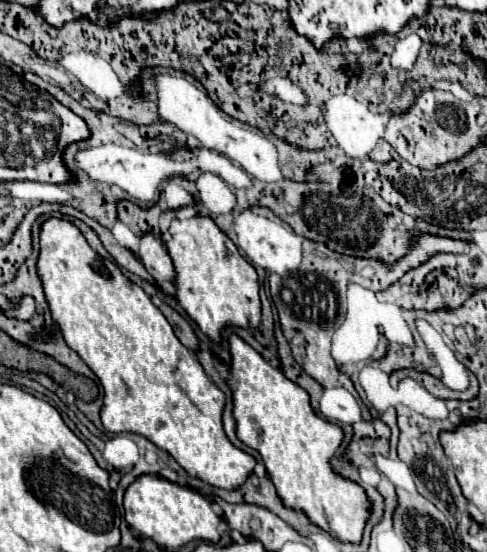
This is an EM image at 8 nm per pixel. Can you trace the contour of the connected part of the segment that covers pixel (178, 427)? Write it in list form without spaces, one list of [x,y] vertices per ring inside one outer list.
[[[47,218],[43,224],[41,224],[41,230],[39,230],[39,258],[37,258],[37,274],[39,274],[39,280],[43,284],[43,292],[45,292],[45,298],[47,298],[47,304],[49,304],[49,310],[51,310],[51,316],[53,316],[53,322],[61,328],[61,334],[67,342],[69,348],[73,348],[81,360],[93,370],[93,374],[99,378],[101,386],[103,386],[103,408],[101,408],[101,422],[105,426],[107,432],[113,432],[113,434],[119,434],[119,432],[133,432],[133,434],[141,434],[145,436],[147,440],[151,440],[155,446],[167,450],[185,470],[189,476],[193,478],[199,478],[211,486],[217,486],[217,488],[225,488],[225,490],[231,490],[231,488],[237,488],[245,482],[245,478],[253,472],[253,466],[255,466],[255,458],[251,454],[247,454],[245,450],[237,448],[231,444],[231,440],[227,438],[227,434],[223,432],[223,422],[221,422],[221,414],[223,414],[223,408],[225,408],[225,394],[205,376],[201,364],[197,362],[195,354],[191,354],[189,348],[185,348],[179,338],[173,334],[173,328],[171,324],[167,322],[167,318],[161,314],[161,310],[151,302],[151,298],[137,286],[133,284],[129,278],[123,276],[121,268],[113,262],[113,260],[105,260],[103,256],[99,256],[89,244],[87,240],[83,238],[81,230],[69,222],[67,218]]]

